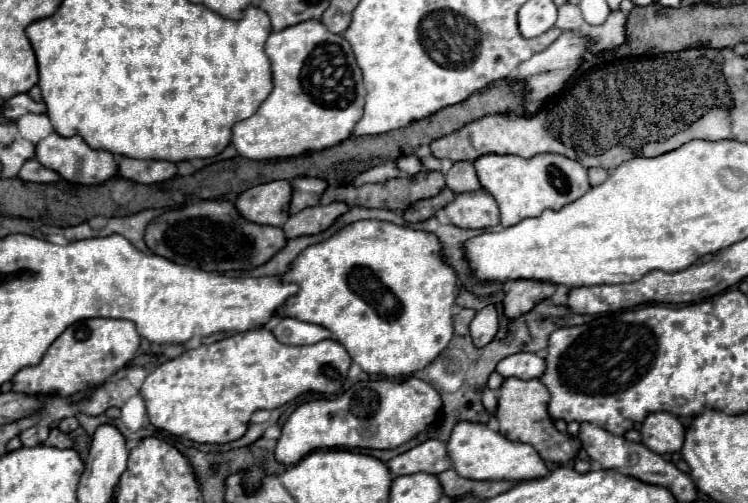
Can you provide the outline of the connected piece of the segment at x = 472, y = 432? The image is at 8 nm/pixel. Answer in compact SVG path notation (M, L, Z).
M469 421L457 423L447 443L447 451L455 471L467 479L479 479L479 481L507 479L519 483L519 481L539 479L549 473L547 465L531 445L509 441L497 431L491 431L487 425L481 423L469 423Z

